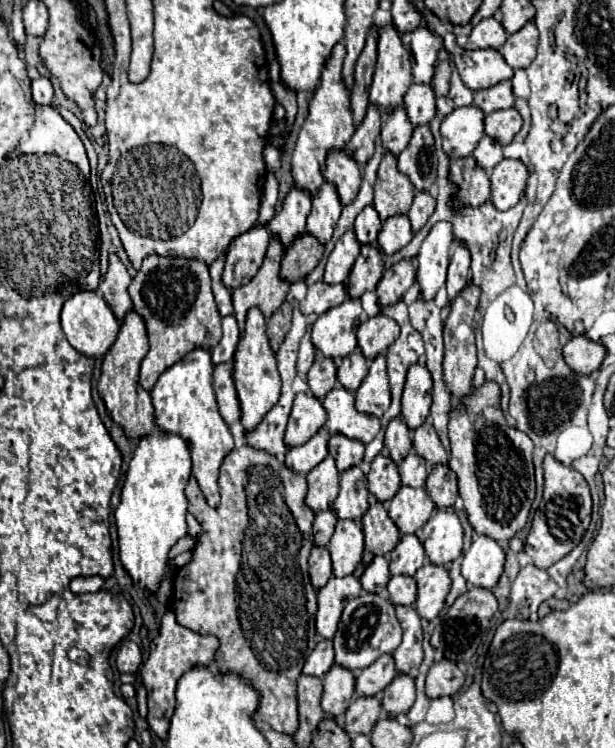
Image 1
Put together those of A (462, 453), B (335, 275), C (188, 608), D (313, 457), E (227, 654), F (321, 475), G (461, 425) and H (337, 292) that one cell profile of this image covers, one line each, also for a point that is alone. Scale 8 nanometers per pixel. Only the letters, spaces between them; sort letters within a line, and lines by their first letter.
A G
B
C E
D
F
H

